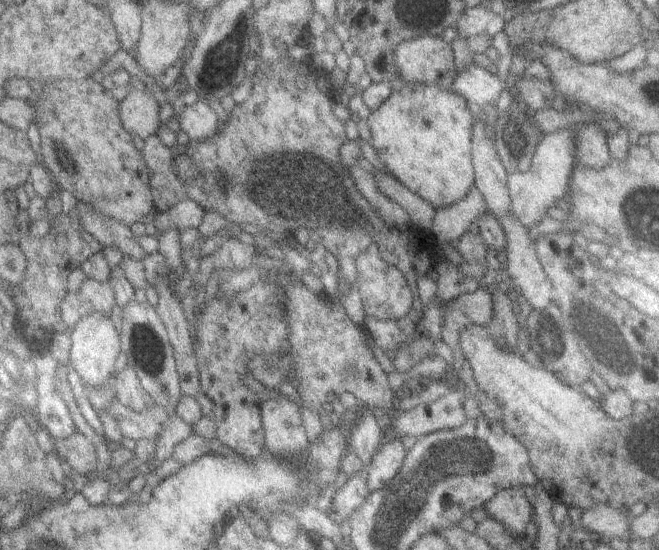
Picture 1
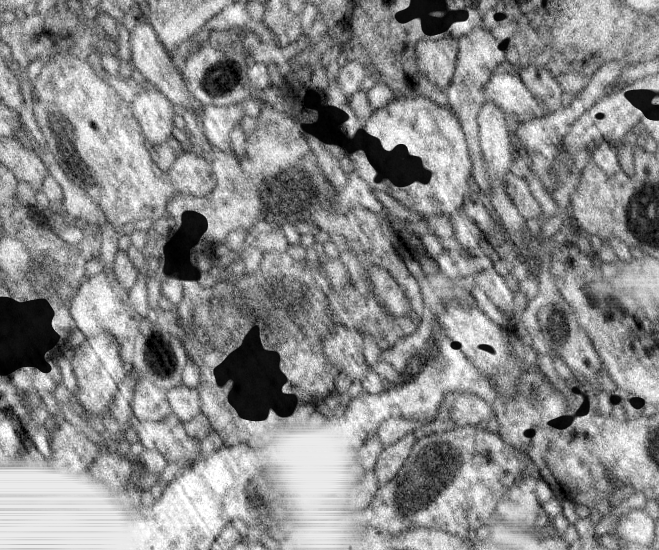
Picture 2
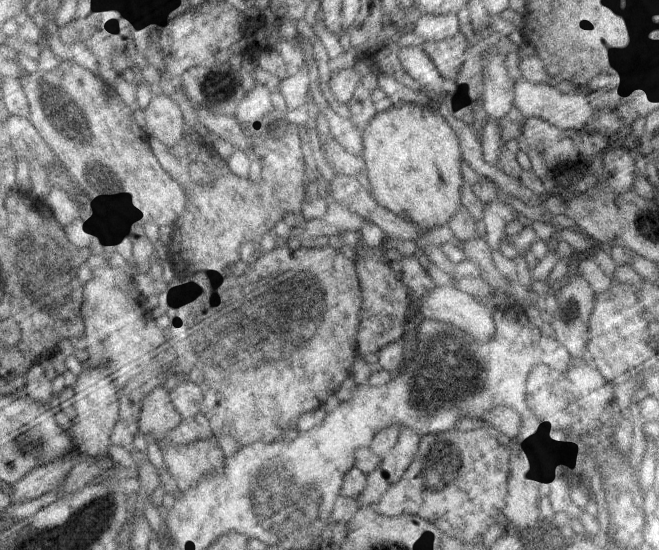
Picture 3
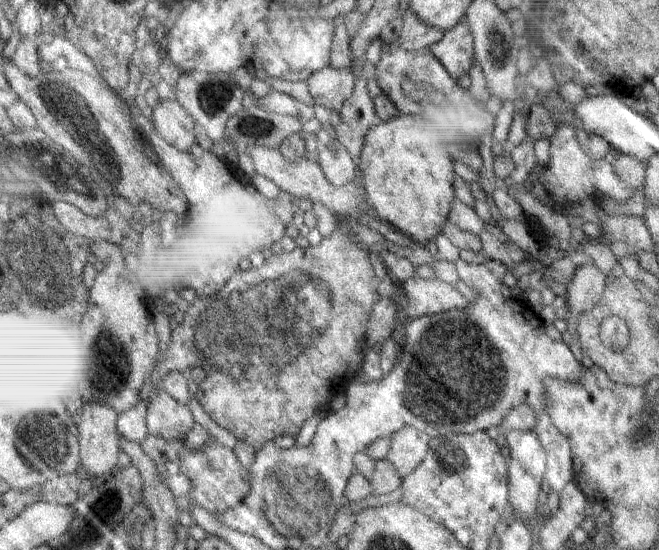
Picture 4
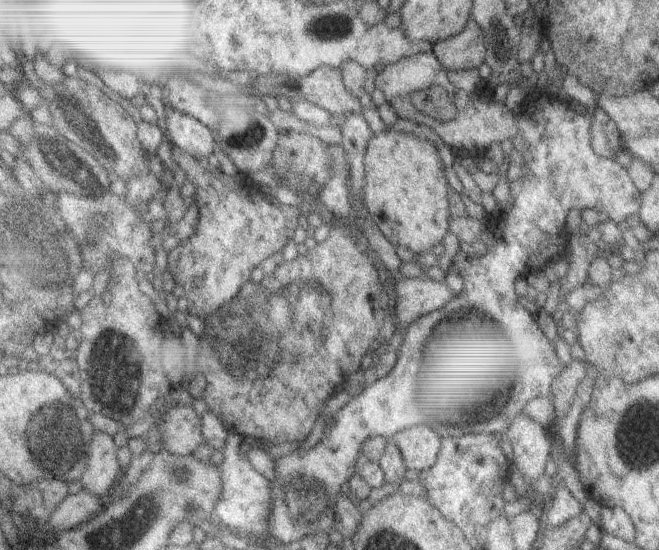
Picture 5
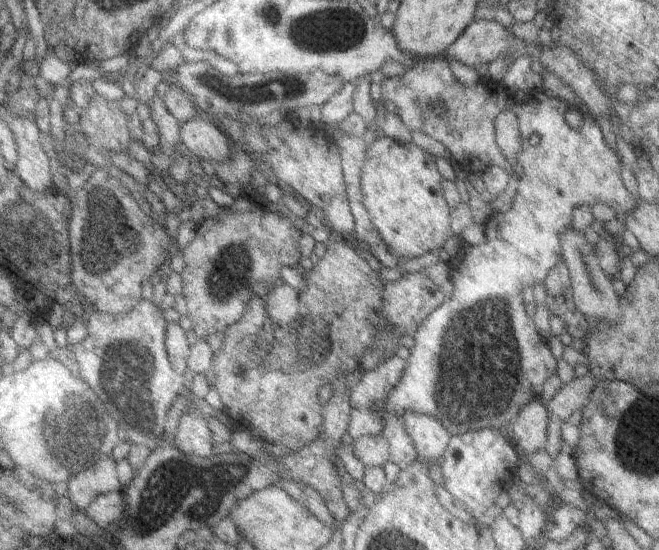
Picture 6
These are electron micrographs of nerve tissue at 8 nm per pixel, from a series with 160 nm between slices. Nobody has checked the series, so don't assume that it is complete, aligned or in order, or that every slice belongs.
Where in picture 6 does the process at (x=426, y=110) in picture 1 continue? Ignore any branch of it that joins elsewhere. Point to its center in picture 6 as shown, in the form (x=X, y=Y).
(x=401, y=189)

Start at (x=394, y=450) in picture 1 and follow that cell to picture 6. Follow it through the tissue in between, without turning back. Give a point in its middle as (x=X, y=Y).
(x=430, y=438)

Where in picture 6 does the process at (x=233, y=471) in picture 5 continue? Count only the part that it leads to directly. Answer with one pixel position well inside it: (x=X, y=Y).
(x=287, y=534)

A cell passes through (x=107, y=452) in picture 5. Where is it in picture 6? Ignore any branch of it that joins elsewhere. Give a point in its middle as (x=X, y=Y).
(x=83, y=489)

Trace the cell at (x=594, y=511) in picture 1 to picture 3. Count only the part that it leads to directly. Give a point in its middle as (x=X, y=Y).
(x=658, y=534)

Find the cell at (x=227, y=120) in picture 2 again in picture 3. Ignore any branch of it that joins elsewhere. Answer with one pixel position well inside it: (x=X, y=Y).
(x=259, y=102)

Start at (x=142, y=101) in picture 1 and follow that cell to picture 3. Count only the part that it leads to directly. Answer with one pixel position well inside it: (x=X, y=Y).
(x=164, y=118)

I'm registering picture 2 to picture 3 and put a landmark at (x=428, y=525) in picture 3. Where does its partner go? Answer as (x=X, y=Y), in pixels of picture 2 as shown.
(x=428, y=525)

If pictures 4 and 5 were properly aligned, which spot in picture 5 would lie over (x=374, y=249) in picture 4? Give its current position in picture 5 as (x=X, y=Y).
(x=374, y=249)

